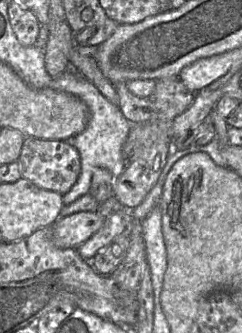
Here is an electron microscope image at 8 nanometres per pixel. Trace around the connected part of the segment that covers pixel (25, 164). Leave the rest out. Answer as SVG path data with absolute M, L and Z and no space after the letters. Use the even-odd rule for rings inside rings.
M25 138L17 160L22 178L38 188L66 194L76 183L81 171L78 150L67 141Z

